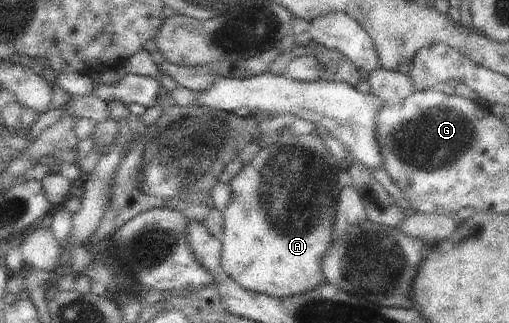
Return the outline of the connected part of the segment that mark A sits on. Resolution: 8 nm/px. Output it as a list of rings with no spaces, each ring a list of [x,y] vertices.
[[[283,130],[279,138],[263,146],[228,182],[232,195],[223,213],[223,270],[242,287],[257,294],[285,298],[308,293],[324,282],[323,254],[330,248],[337,222],[337,202],[341,194],[341,166],[315,133],[294,135]]]

